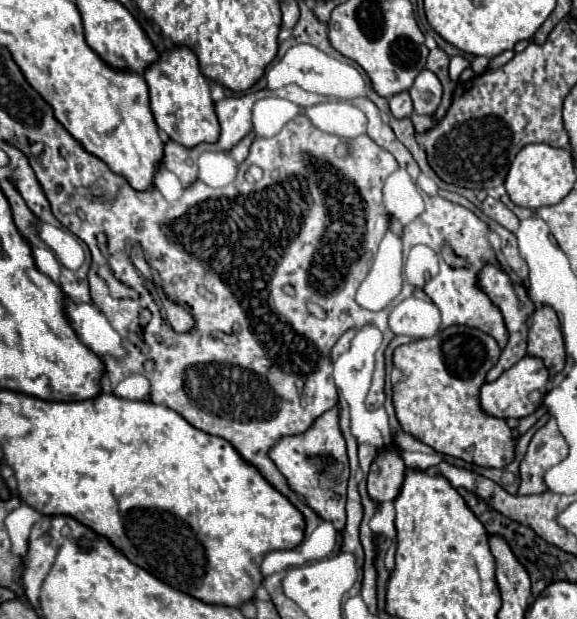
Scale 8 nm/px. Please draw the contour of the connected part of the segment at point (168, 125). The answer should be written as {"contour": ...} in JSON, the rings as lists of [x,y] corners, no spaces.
{"contour":[[[174,45],[166,49],[160,59],[146,67],[144,79],[150,89],[150,109],[154,113],[156,125],[184,147],[194,147],[198,143],[216,143],[216,135],[220,135],[220,125],[216,113],[212,111],[210,83],[200,73],[198,59],[192,49],[184,45]]]}

